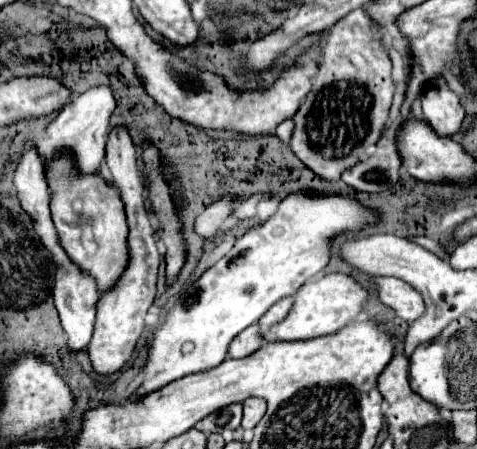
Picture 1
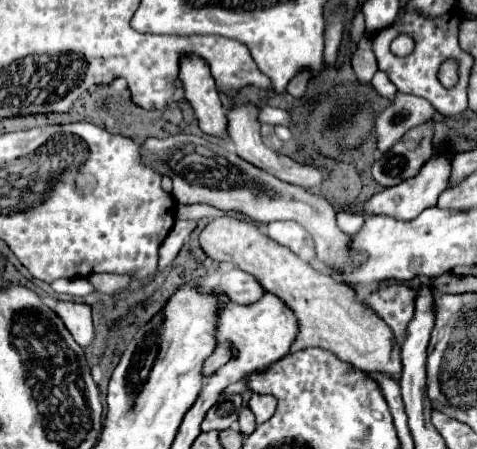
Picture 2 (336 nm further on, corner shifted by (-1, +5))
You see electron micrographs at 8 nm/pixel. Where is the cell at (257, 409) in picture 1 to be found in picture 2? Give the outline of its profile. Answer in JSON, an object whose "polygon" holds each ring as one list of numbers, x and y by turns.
{"polygon":[[251,395,249,399,249,409,255,413,257,423,265,423,273,413,275,413,277,401,271,395]]}

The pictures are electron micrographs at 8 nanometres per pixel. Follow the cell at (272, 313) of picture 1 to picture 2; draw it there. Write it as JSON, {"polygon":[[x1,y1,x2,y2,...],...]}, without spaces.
{"polygon":[[241,269,225,273,221,277,221,283,219,283,217,291,225,293,233,303,239,303,239,305,251,305,257,299,261,299,263,293,265,293,261,283,255,281,253,275,247,275]]}

